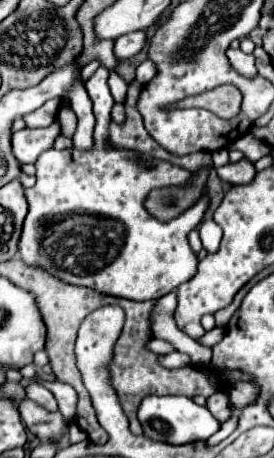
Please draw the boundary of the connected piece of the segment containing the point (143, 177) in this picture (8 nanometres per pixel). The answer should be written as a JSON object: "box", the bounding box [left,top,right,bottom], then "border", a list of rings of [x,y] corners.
{"box":[19,66,207,302],"border":[[[101,66],[87,82],[85,90],[93,100],[93,114],[97,118],[95,134],[93,134],[93,148],[89,150],[45,150],[37,162],[37,184],[25,190],[29,202],[29,214],[23,224],[23,234],[19,240],[19,258],[25,264],[37,264],[49,270],[53,276],[93,288],[103,294],[145,302],[145,300],[159,300],[161,296],[173,292],[179,284],[191,280],[197,272],[197,254],[191,250],[187,242],[187,234],[199,226],[203,214],[207,210],[207,198],[201,198],[195,206],[185,210],[179,218],[161,224],[153,216],[147,214],[143,208],[143,200],[152,189],[169,186],[181,186],[191,178],[191,172],[169,164],[165,160],[157,160],[149,154],[129,150],[129,148],[115,148],[109,144],[109,122],[111,122],[111,106],[113,96],[107,86],[107,68]]]}

